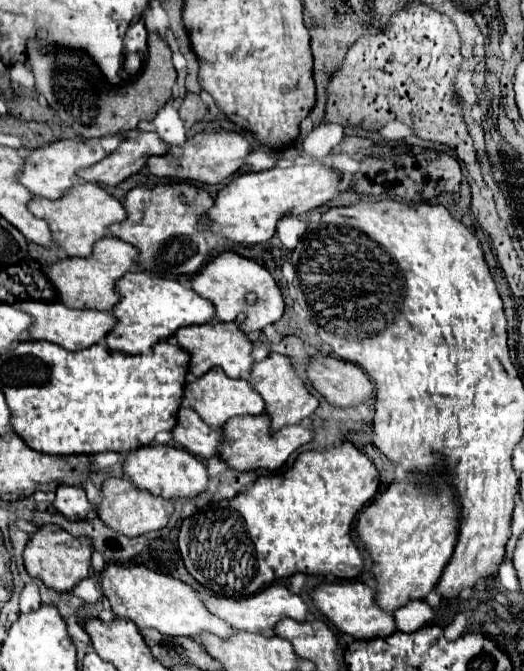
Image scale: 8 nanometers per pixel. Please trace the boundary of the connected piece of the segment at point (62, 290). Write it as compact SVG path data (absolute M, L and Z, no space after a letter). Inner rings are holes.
M107 235L101 241L95 243L93 255L91 257L69 257L63 261L57 261L55 265L49 267L47 277L51 279L51 283L55 285L59 299L73 307L73 309L99 309L99 311L111 311L113 305L119 303L119 295L117 295L117 279L121 279L121 275L137 269L137 251L133 245Z

